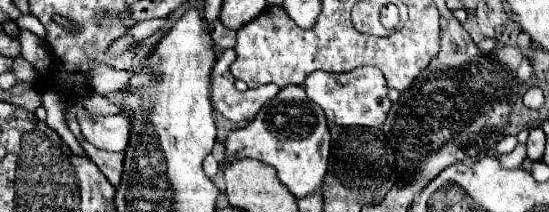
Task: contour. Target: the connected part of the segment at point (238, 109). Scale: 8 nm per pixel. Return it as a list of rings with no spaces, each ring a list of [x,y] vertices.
[[[225,49],[215,63],[213,69],[213,89],[211,101],[213,107],[231,123],[247,125],[265,105],[265,101],[273,99],[279,93],[277,85],[261,85],[257,89],[249,89],[245,93],[237,91],[235,77],[231,75],[231,57],[235,57],[235,49]]]

